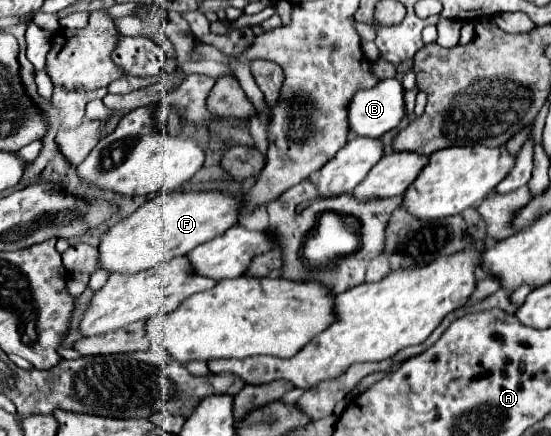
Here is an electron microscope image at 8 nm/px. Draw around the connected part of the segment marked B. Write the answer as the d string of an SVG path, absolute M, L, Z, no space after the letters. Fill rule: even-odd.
M380 79L378 85L356 91L348 103L348 127L350 127L348 139L355 136L379 138L382 133L394 129L400 123L406 109L402 91L404 89L398 79Z

